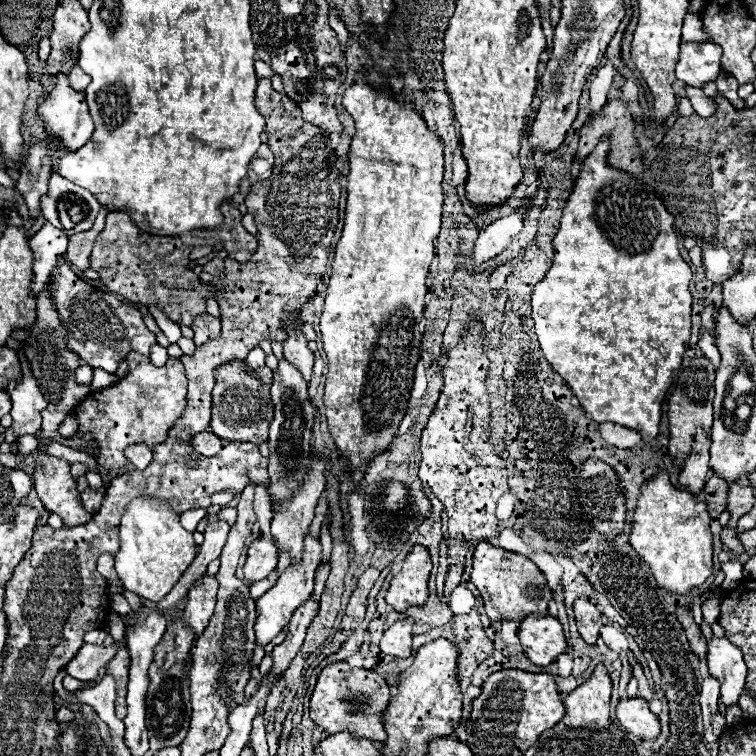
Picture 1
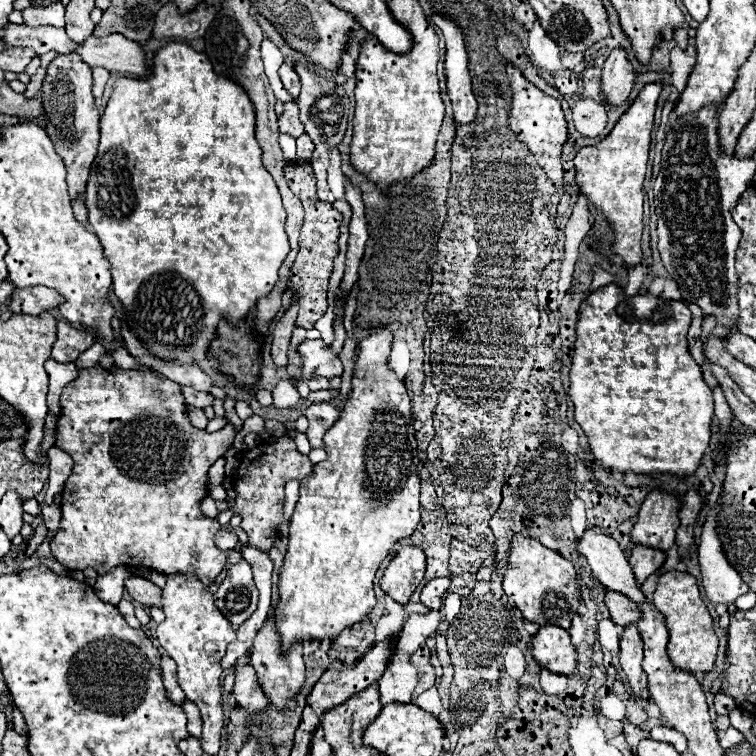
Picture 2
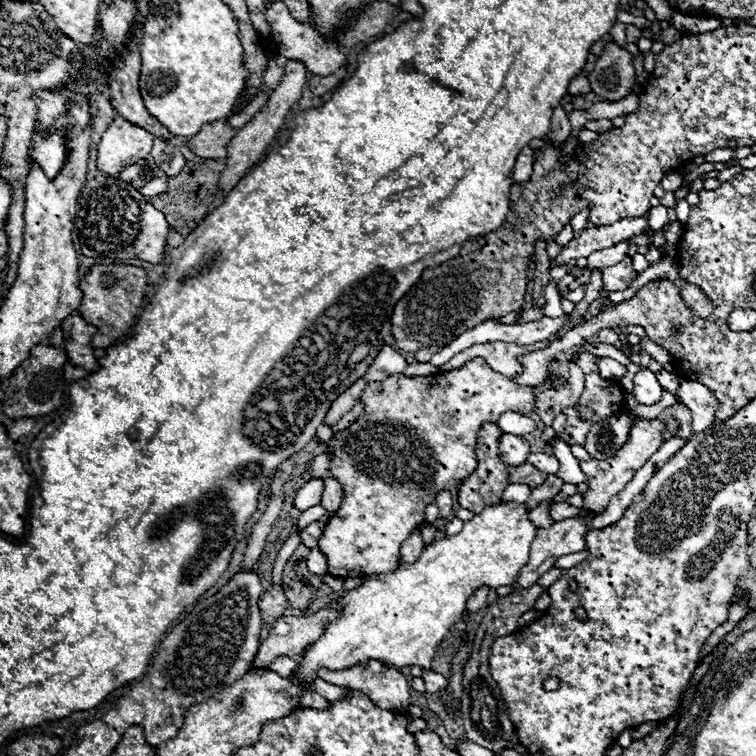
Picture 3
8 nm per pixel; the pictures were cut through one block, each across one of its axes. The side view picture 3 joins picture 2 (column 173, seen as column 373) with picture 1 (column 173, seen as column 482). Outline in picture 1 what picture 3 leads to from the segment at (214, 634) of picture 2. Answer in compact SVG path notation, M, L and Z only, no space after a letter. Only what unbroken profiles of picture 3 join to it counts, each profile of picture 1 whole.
M138 498L128 504L120 522L120 550L116 552L116 572L126 590L136 592L146 600L160 602L192 564L196 554L198 548L192 532L184 532L180 526L180 514L166 502L156 498Z

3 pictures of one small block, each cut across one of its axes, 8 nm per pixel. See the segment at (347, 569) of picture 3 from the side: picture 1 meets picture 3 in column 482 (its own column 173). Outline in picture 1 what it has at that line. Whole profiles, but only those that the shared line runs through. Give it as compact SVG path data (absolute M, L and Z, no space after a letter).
M130 352L126 356L126 362L128 362L128 376L118 380L118 384L106 388L106 390L100 390L100 392L92 392L84 402L80 402L76 406L76 418L78 418L78 432L90 432L92 438L96 440L98 448L100 448L100 456L96 458L98 464L106 470L114 470L114 468L124 468L128 466L130 462L124 458L124 450L130 446L130 444L146 444L150 448L162 444L166 440L166 434L168 430L172 428L172 424L182 416L184 408L186 408L186 376L184 376L184 366L180 360L174 360L170 358L166 362L166 366L158 368L154 364L150 364L148 356L140 356L138 352Z

